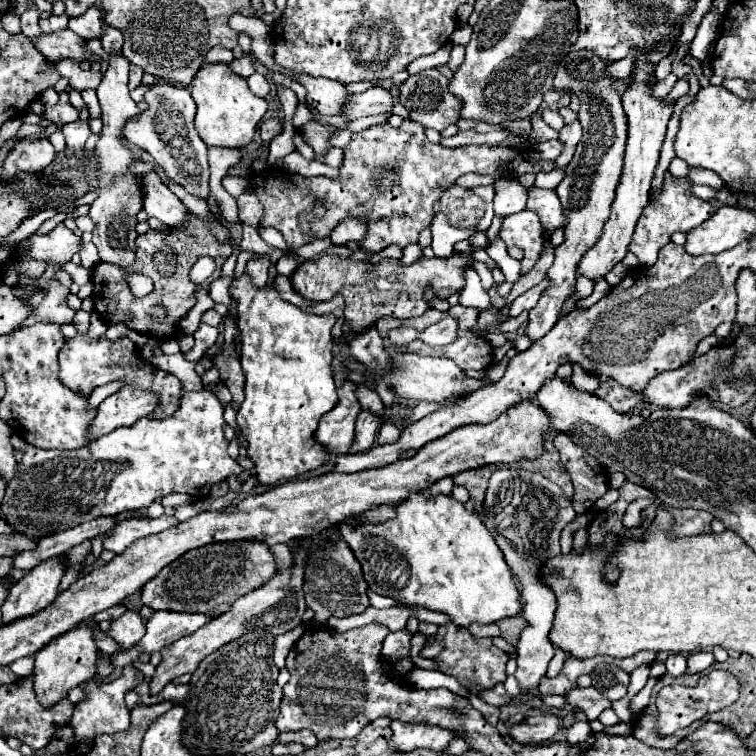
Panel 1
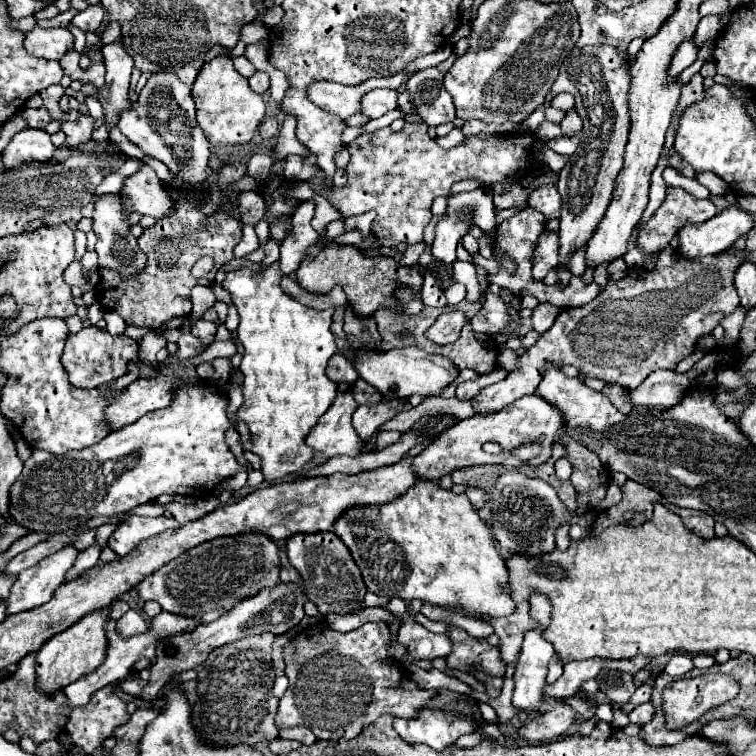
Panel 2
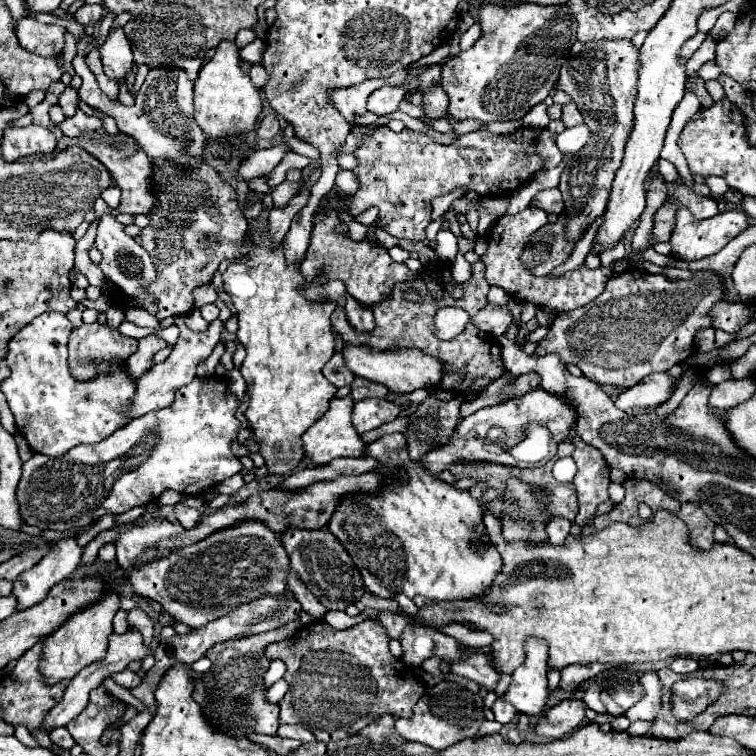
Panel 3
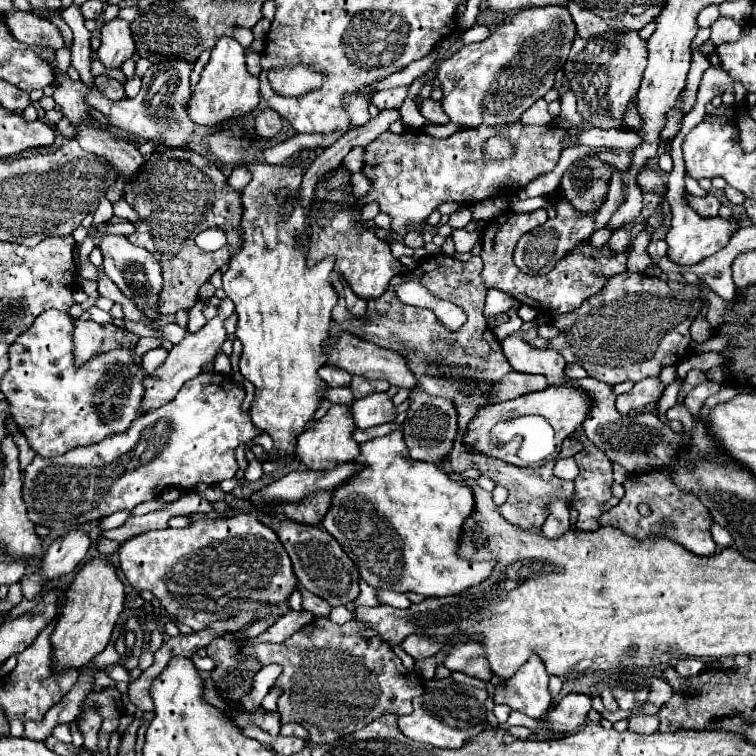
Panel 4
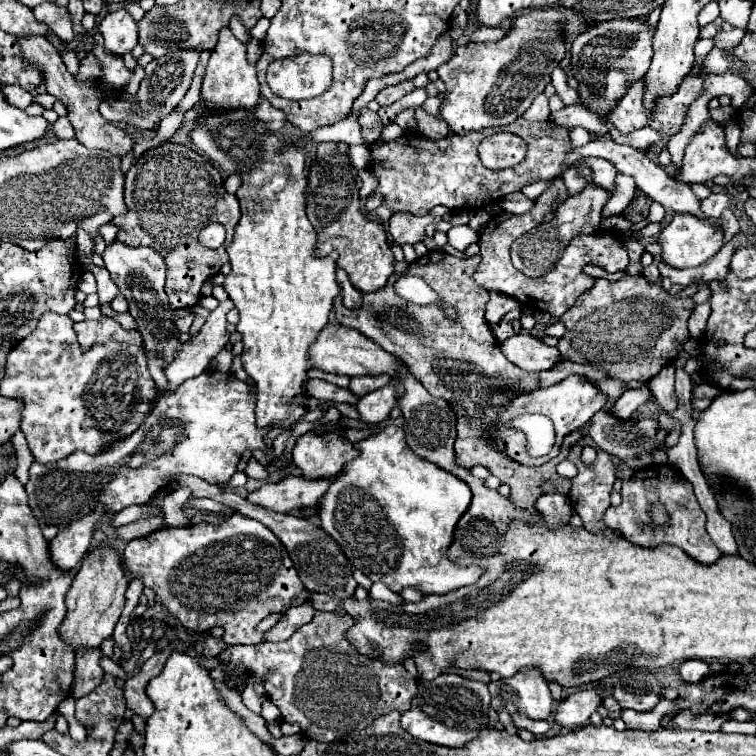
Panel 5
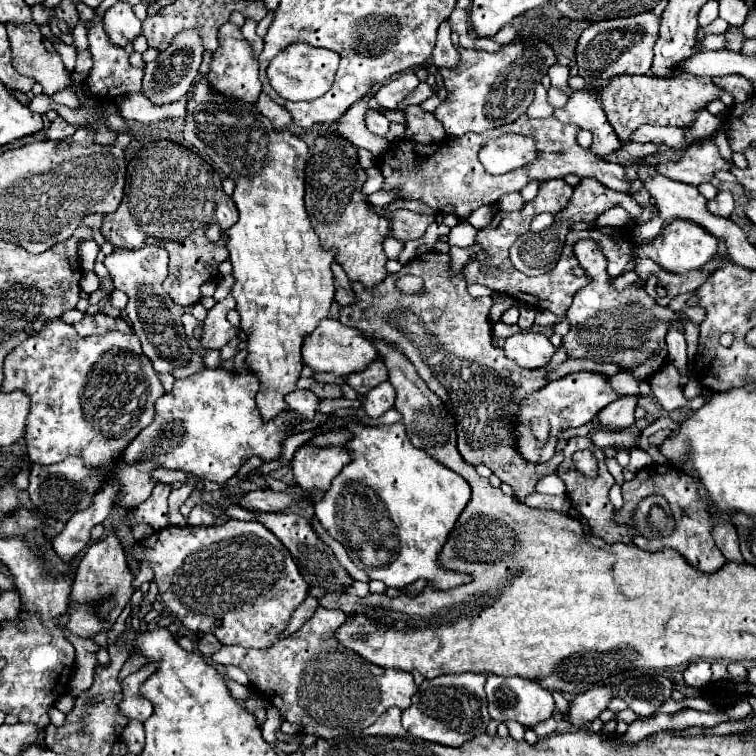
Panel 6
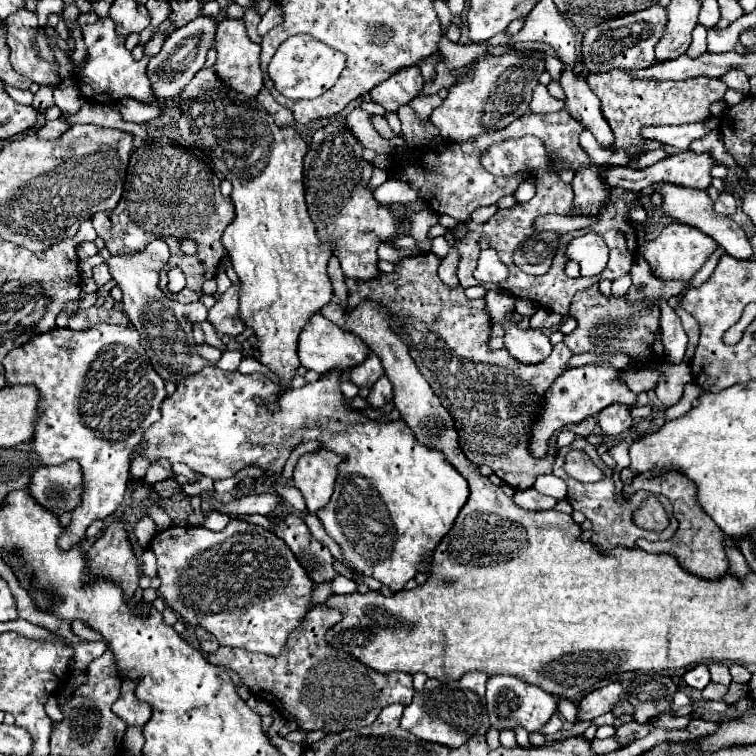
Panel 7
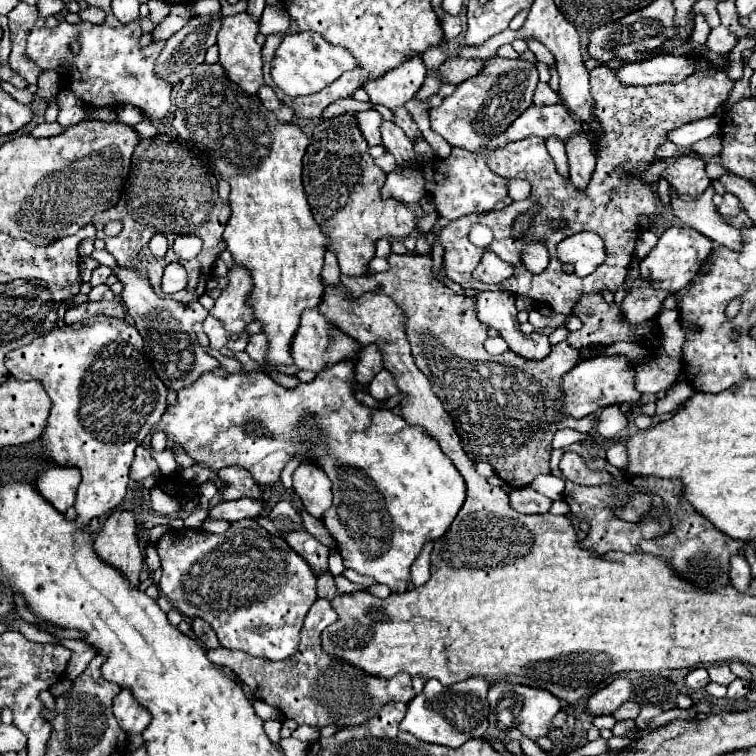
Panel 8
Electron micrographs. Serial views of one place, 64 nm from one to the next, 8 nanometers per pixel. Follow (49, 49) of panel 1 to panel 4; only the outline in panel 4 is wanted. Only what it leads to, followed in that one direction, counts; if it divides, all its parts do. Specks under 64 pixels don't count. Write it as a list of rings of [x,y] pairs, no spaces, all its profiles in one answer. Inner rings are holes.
[[[8,10],[8,12],[2,12],[2,18],[10,34],[26,46],[32,46],[34,42],[46,42],[46,46],[54,46],[56,50],[64,46],[64,40],[58,28],[50,20],[38,18],[34,12]]]

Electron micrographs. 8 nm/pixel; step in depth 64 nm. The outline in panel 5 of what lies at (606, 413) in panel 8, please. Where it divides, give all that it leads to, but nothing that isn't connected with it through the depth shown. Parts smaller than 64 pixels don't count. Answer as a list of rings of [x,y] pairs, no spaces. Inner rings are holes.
[[[648,386],[638,388],[638,390],[626,390],[626,392],[614,402],[612,416],[618,418],[618,420],[630,420],[630,418],[632,418],[632,412],[634,412],[640,404],[644,404],[650,396],[652,396],[652,392],[650,392]]]

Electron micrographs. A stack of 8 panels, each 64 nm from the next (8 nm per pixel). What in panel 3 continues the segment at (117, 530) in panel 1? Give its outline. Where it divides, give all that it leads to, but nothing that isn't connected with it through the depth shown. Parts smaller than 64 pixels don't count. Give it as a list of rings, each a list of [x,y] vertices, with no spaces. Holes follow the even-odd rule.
[[[244,520],[236,526],[218,530],[200,542],[178,546],[168,556],[140,562],[142,554],[150,546],[158,546],[162,540],[170,540],[184,534],[180,524],[148,522],[134,526],[118,536],[116,560],[118,566],[128,572],[128,580],[138,596],[146,596],[162,604],[162,608],[178,622],[190,628],[202,628],[208,622],[226,616],[240,604],[258,600],[260,596],[280,596],[286,592],[286,576],[290,572],[288,554],[280,538],[258,520]]]

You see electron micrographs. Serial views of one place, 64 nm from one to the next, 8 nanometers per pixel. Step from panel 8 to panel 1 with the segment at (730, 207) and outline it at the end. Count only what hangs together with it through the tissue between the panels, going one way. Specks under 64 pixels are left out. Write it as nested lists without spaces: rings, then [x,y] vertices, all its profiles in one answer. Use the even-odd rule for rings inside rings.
[[[666,172],[664,188],[660,196],[650,196],[650,204],[646,206],[644,214],[636,222],[634,238],[628,246],[630,252],[634,252],[642,266],[652,266],[656,262],[658,250],[670,242],[670,236],[674,232],[686,232],[696,226],[700,226],[704,220],[708,220],[714,214],[714,208],[710,202],[696,198],[690,192],[690,184],[686,178],[674,178],[670,172]]]

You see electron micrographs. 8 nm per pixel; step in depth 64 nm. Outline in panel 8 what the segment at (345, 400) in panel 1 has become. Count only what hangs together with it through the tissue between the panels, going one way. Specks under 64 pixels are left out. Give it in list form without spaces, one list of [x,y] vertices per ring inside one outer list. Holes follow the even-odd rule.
[[[300,464],[294,472],[294,492],[304,504],[304,510],[314,516],[316,520],[322,520],[324,512],[332,506],[332,490],[330,480],[322,470],[310,464]]]

